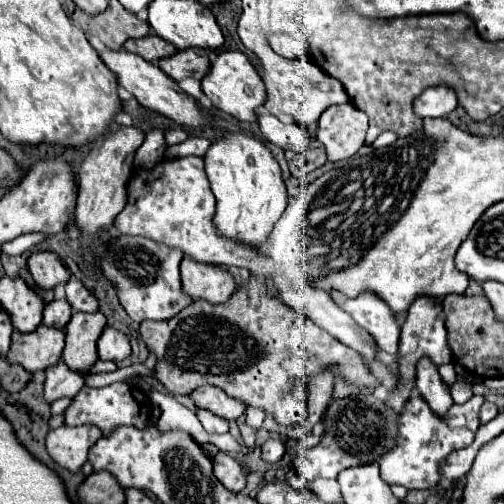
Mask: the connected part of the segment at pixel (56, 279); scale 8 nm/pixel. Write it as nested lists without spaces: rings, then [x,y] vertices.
[[[37,252],[31,254],[27,260],[29,272],[35,280],[35,284],[41,290],[53,290],[57,284],[65,284],[71,278],[71,272],[65,268],[65,264],[59,260],[55,252]]]

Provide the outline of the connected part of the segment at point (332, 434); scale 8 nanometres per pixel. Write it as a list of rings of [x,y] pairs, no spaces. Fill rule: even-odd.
[[[361,392],[357,396],[333,400],[327,406],[323,418],[325,432],[321,442],[315,448],[305,450],[292,462],[296,474],[305,478],[305,482],[313,482],[315,478],[337,478],[337,474],[345,468],[379,462],[383,454],[393,450],[397,444],[399,414],[373,394]]]

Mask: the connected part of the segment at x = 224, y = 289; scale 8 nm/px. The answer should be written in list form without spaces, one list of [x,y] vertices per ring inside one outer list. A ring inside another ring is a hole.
[[[183,258],[181,262],[181,288],[191,300],[207,300],[211,304],[227,302],[235,290],[233,278],[219,268]]]

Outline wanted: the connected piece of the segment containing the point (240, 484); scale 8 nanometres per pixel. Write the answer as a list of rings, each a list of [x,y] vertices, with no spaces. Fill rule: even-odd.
[[[223,452],[213,458],[213,474],[231,492],[241,492],[245,488],[245,476],[241,466]]]

